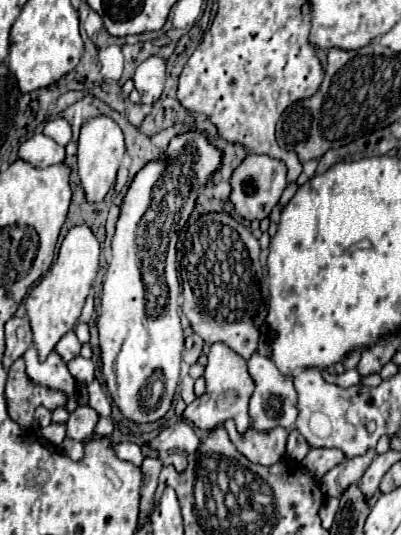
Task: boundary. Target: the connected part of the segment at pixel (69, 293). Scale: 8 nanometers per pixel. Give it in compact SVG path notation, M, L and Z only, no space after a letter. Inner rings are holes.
M74 226L66 234L52 268L40 278L40 282L28 294L24 306L26 306L26 314L30 318L34 346L38 350L40 362L46 360L46 356L54 350L58 340L64 334L68 334L74 328L74 324L78 322L80 310L88 296L88 290L98 274L98 260L100 260L100 244L98 244L96 236L90 232L88 226Z

